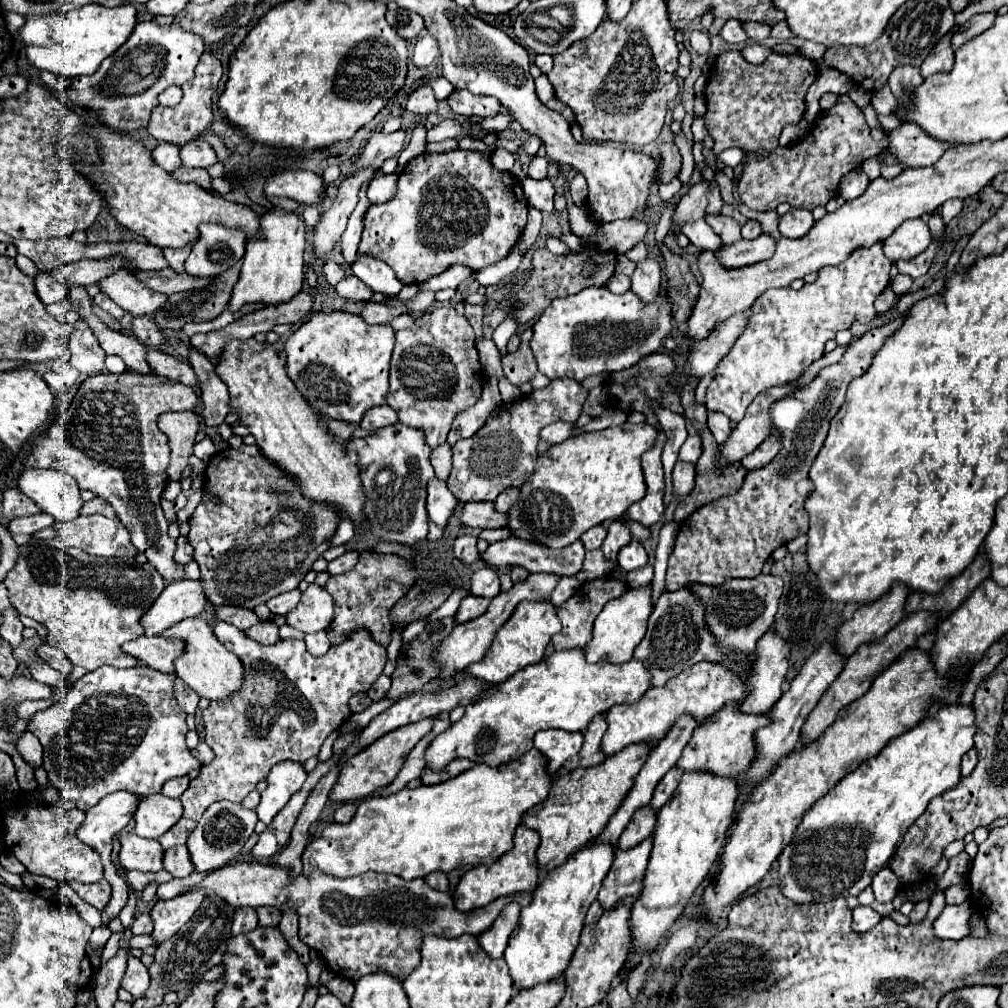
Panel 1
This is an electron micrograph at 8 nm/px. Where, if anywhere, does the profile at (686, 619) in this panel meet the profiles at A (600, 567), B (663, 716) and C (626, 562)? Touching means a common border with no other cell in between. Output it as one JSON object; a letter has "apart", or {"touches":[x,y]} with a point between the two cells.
{"A":"apart","B":{"touches":[686,669]},"C":"apart"}

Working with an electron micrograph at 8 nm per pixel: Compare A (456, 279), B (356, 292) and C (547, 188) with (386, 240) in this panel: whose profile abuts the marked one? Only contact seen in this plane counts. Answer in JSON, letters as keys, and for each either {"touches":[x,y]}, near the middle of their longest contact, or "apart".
{"A":{"touches":[446,269]},"B":"apart","C":{"touches":[523,193]}}

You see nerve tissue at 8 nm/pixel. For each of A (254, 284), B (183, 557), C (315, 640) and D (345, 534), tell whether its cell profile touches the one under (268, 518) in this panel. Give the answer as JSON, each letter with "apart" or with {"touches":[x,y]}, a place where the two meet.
{"A":"apart","B":{"touches":[192,546]},"C":"apart","D":{"touches":[335,531]}}

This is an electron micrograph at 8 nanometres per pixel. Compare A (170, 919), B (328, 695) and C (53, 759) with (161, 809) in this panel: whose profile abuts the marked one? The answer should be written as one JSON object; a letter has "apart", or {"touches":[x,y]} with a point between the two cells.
{"A":"apart","B":{"touches":[182,807]},"C":{"touches":[151,794]}}

